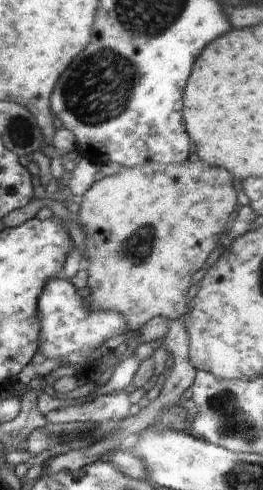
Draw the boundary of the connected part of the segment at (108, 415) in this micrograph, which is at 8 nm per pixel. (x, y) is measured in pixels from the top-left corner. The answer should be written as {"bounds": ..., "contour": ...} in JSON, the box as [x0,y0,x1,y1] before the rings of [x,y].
{"bounds":[44,391,131,424],"contour":[[[126,391],[113,395],[93,396],[90,402],[49,411],[44,418],[48,424],[122,421],[129,413],[130,397],[131,393]]]}

